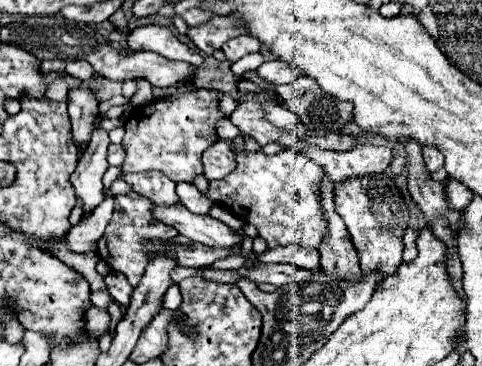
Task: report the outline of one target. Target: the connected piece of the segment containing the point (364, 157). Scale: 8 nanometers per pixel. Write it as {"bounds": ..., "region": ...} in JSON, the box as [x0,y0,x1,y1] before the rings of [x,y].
{"bounds":[306,142,392,182],"region":[[[360,142],[348,152],[332,152],[310,146],[306,156],[320,164],[328,172],[332,182],[344,182],[348,178],[360,178],[384,172],[392,162],[392,152],[386,146],[374,146]]]}

